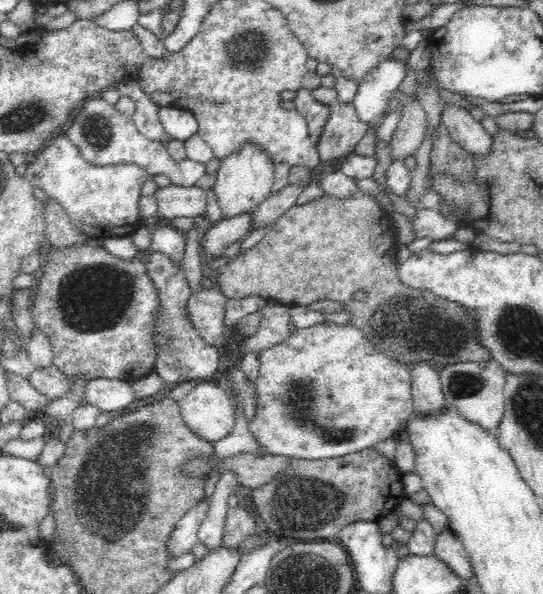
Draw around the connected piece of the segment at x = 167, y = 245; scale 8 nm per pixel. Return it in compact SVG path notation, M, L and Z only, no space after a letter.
M159 223L157 227L151 226L151 244L147 252L164 253L173 263L182 265L185 251L185 232L175 230L165 223Z

